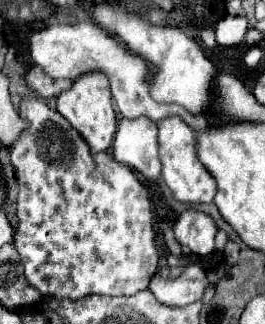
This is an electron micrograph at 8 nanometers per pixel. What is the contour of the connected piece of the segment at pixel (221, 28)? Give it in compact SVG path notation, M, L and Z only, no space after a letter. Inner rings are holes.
M225 16L217 22L215 36L219 46L235 46L243 42L247 32L247 20L243 16Z

